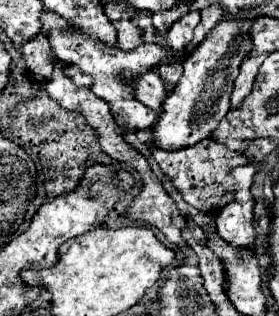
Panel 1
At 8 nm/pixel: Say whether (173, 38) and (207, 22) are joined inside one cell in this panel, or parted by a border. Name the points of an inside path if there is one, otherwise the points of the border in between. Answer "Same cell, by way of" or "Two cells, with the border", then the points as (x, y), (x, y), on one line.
Two cells, with the border (185, 51), (189, 41), (192, 41), (194, 37), (194, 30), (201, 18), (200, 13)

